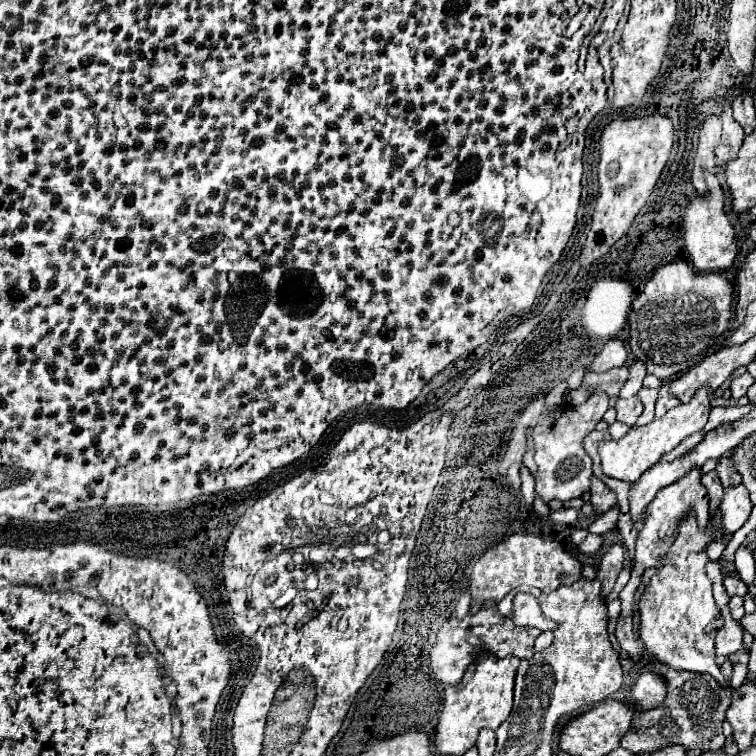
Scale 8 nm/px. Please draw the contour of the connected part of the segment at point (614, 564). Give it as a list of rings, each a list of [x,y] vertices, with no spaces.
[[[614,544],[608,548],[608,552],[604,552],[600,556],[600,564],[596,566],[596,578],[602,582],[602,598],[606,600],[608,594],[614,588],[614,582],[622,570],[622,562],[624,562],[624,548],[622,544]]]

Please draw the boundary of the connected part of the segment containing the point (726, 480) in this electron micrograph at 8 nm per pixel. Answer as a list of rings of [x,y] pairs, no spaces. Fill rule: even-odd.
[[[732,452],[722,454],[722,456],[720,456],[720,464],[718,464],[718,468],[716,468],[716,472],[718,472],[720,482],[722,482],[724,488],[734,488],[734,486],[740,484],[740,476],[738,476],[736,470],[732,468],[730,456],[732,456]]]

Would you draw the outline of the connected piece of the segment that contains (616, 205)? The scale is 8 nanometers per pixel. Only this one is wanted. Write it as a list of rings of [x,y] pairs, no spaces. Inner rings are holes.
[[[662,114],[634,120],[614,120],[604,128],[600,144],[600,198],[592,216],[592,228],[582,248],[580,264],[592,264],[600,256],[604,256],[610,246],[626,234],[624,230],[632,226],[636,214],[646,204],[660,172],[670,158],[670,150],[674,144],[674,126],[672,120]]]

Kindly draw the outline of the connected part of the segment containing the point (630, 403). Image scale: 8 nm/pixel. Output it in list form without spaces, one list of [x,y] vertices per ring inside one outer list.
[[[628,398],[628,400],[618,400],[616,402],[616,420],[634,426],[642,414],[642,402],[638,398]]]

